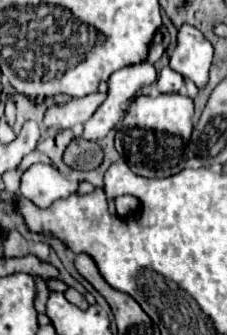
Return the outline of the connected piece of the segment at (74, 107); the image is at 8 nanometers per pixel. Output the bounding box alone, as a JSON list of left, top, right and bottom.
[44,92,106,130]

